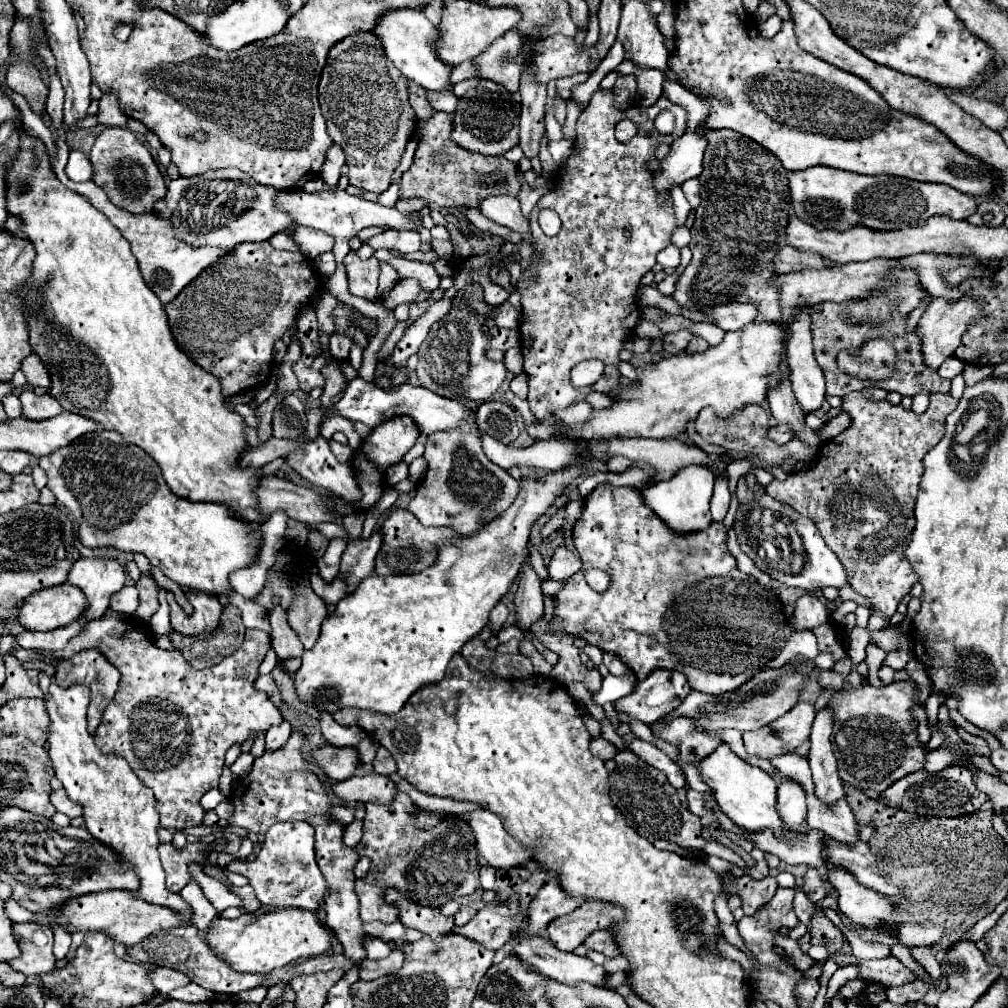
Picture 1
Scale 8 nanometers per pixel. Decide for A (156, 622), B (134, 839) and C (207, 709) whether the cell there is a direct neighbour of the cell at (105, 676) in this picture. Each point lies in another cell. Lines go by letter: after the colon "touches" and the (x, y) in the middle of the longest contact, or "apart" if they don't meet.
A: apart
B: touches (88, 701)
C: touches (112, 665)

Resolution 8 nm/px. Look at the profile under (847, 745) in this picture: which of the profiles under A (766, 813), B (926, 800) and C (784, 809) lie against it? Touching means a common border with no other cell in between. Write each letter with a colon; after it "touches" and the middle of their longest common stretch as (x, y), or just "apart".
A: apart
B: touches (900, 778)
C: apart

